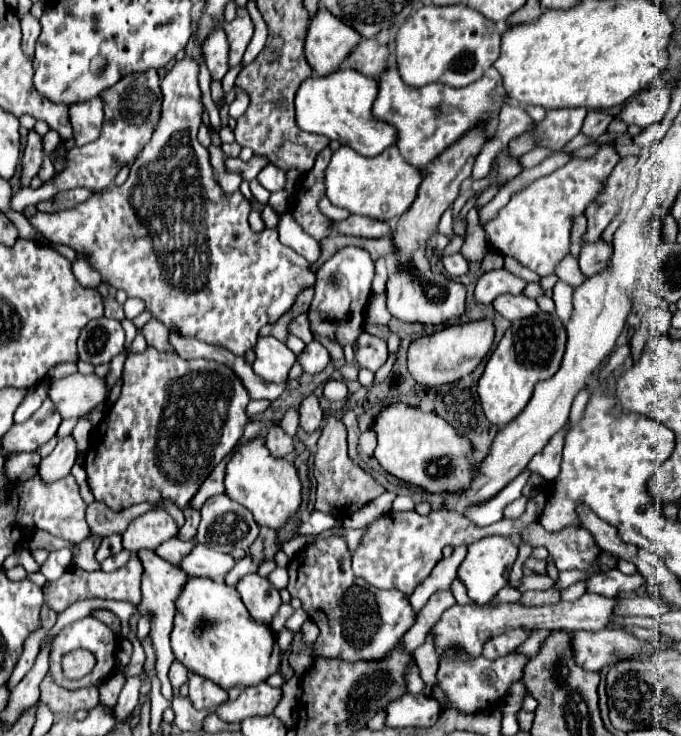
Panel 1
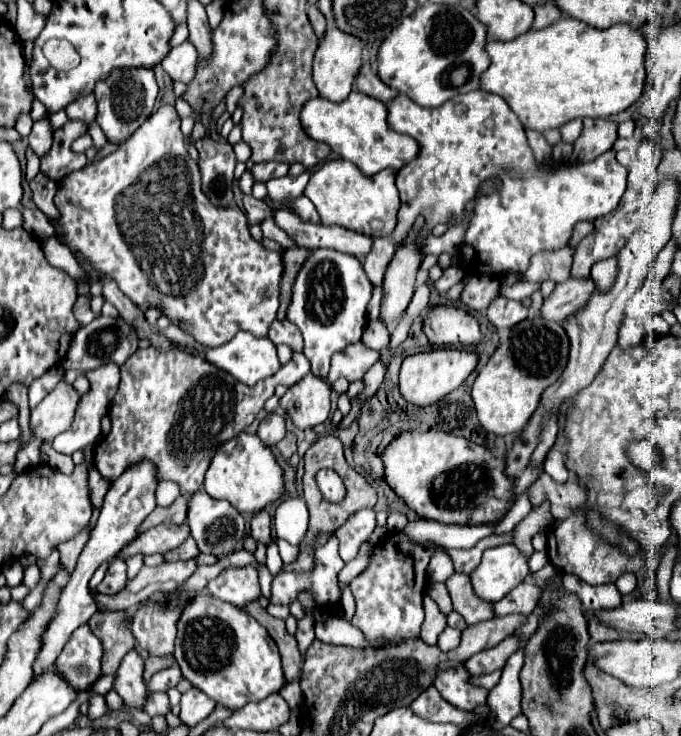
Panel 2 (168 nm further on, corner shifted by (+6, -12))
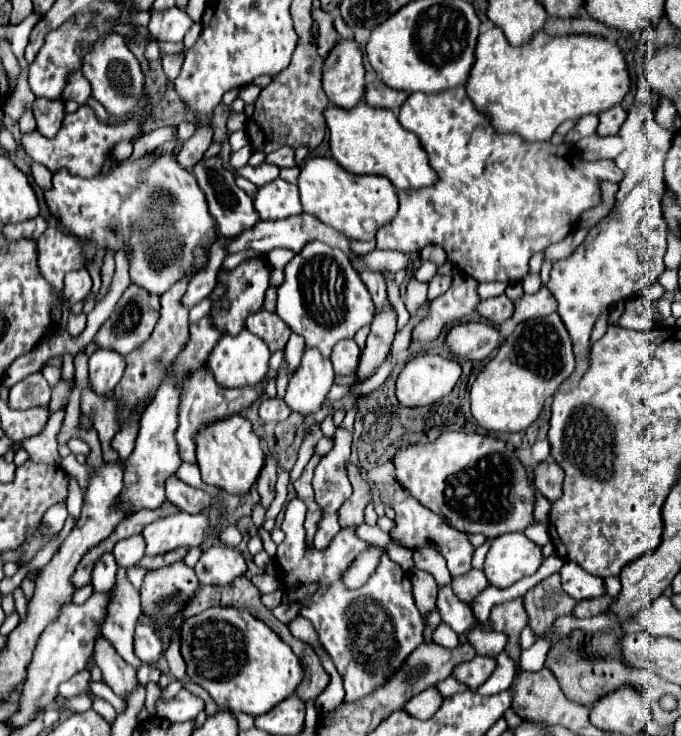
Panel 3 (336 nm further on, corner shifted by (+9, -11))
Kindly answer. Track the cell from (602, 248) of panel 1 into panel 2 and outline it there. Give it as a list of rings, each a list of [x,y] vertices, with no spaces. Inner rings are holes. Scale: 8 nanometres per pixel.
[[[590,278],[586,280],[566,280],[562,284],[556,284],[554,292],[544,298],[544,304],[540,308],[540,316],[546,320],[558,320],[564,322],[568,314],[572,314],[576,308],[580,308],[586,298],[592,294],[594,282]]]

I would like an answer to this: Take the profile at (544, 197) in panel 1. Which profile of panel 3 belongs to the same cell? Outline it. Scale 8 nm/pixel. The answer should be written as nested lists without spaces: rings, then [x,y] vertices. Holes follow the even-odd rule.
[[[457,87],[451,91],[443,91],[443,93],[433,93],[433,95],[425,95],[425,93],[413,93],[407,97],[407,101],[399,107],[399,123],[403,129],[415,133],[423,145],[423,149],[429,155],[429,165],[431,169],[437,173],[437,181],[429,187],[421,187],[421,189],[413,189],[413,191],[397,191],[399,195],[399,211],[395,215],[395,219],[381,227],[377,231],[377,249],[399,249],[399,251],[419,251],[423,249],[427,243],[437,243],[447,251],[447,259],[453,261],[453,265],[457,265],[463,273],[475,277],[477,281],[521,281],[527,275],[529,269],[529,259],[531,255],[543,251],[547,245],[561,241],[575,225],[575,221],[579,219],[579,215],[591,207],[597,207],[601,203],[601,181],[611,181],[611,183],[619,183],[623,179],[623,171],[615,165],[615,161],[611,159],[601,159],[601,161],[583,161],[579,155],[571,153],[571,147],[563,145],[551,145],[549,141],[545,143],[527,143],[523,137],[515,135],[515,133],[499,133],[497,129],[493,129],[491,119],[487,115],[483,115],[467,97],[465,87]]]

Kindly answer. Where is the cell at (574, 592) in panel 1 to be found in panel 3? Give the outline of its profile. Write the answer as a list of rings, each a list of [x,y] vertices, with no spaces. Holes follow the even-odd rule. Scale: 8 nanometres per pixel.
[[[475,655],[471,661],[467,663],[459,663],[459,667],[455,667],[453,675],[469,685],[471,689],[477,689],[479,685],[483,685],[491,673],[495,671],[495,657],[493,655]]]

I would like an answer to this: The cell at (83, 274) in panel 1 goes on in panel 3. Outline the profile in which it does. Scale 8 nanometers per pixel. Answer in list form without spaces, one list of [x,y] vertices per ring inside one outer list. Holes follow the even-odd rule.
[[[69,313],[67,331],[69,331],[69,333],[75,337],[75,335],[79,335],[83,329],[85,329],[85,313],[79,313],[79,315],[75,315],[75,313]]]

